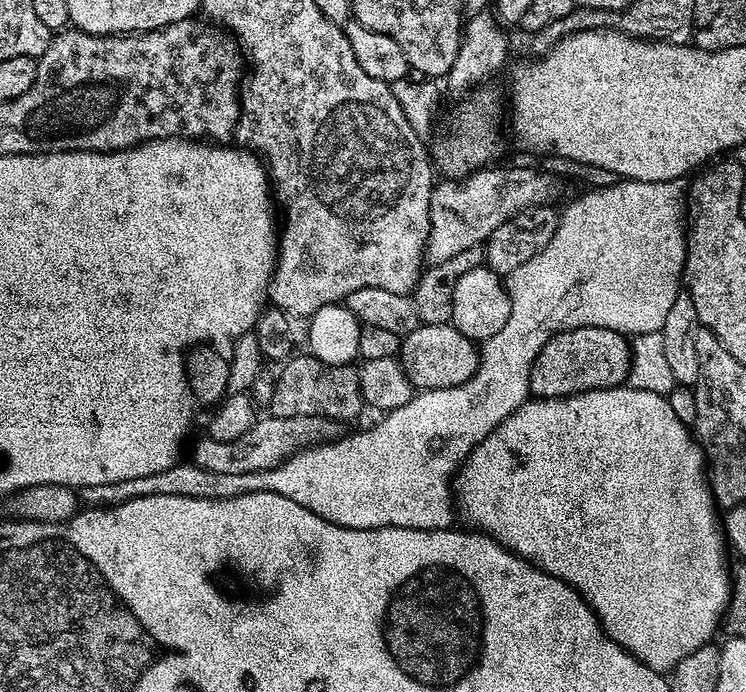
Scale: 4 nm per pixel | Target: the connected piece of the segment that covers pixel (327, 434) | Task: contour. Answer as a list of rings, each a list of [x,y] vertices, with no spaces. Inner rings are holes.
[[[268,414],[257,419],[243,438],[234,438],[230,442],[218,442],[201,438],[190,456],[191,463],[210,470],[214,474],[246,474],[278,466],[295,452],[312,448],[315,444],[326,444],[341,435],[341,425],[324,416],[303,416],[302,418],[278,418]]]

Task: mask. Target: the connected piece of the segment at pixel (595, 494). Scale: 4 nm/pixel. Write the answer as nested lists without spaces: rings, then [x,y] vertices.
[[[621,386],[579,392],[577,396],[560,396],[557,400],[529,399],[518,410],[511,412],[464,459],[460,471],[454,477],[454,504],[459,511],[460,508],[464,511],[465,518],[472,523],[469,525],[497,540],[515,556],[528,560],[554,578],[570,585],[592,607],[611,640],[618,642],[618,646],[631,652],[634,658],[638,658],[655,672],[671,673],[678,662],[686,658],[686,654],[709,643],[716,627],[719,624],[721,627],[725,619],[730,599],[730,568],[724,565],[726,540],[718,523],[718,508],[713,501],[710,480],[706,475],[704,449],[690,431],[689,425],[678,422],[674,410],[670,410],[667,395]]]

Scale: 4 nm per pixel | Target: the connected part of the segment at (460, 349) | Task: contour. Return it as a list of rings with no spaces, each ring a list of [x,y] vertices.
[[[451,322],[446,324],[421,323],[400,341],[400,364],[410,378],[413,389],[453,388],[462,386],[476,373],[480,365],[477,341],[466,338]]]

